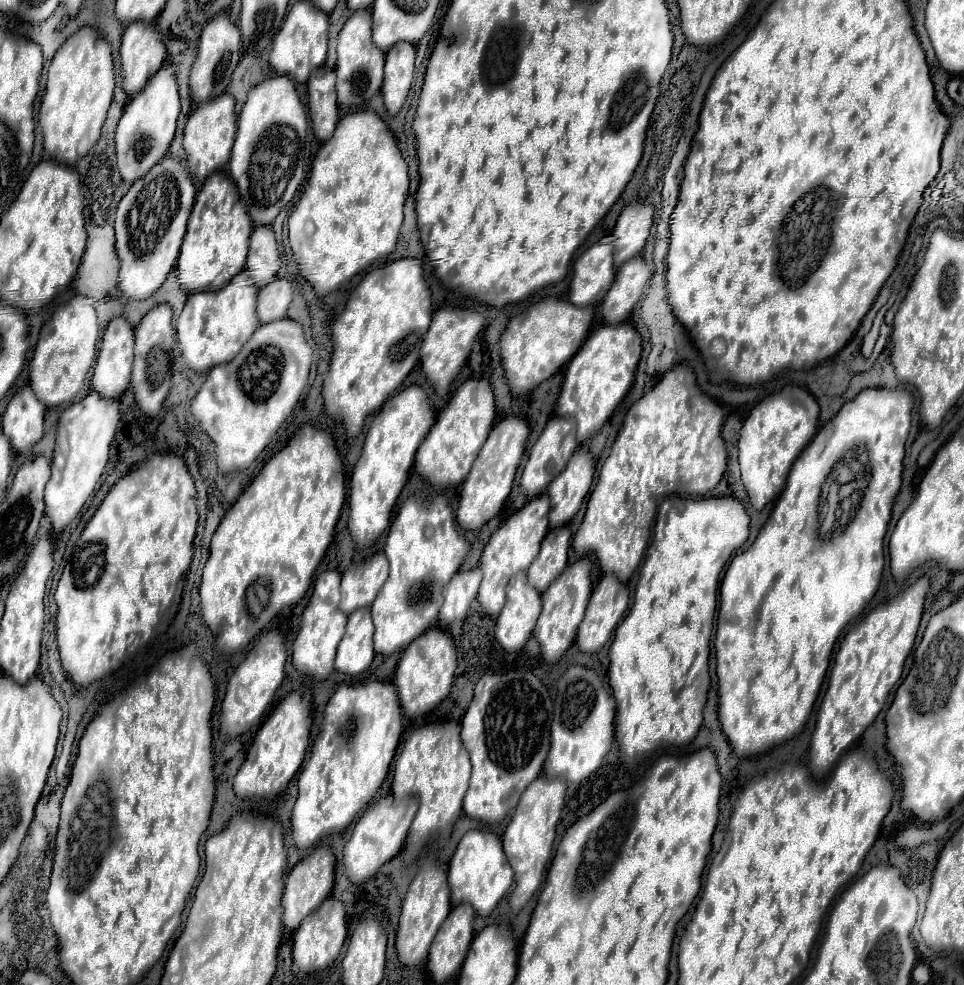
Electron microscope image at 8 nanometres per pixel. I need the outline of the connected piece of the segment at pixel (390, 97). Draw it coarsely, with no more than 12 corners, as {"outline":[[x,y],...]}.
{"outline":[[414,45],[386,53],[382,97],[396,115],[414,79]]}

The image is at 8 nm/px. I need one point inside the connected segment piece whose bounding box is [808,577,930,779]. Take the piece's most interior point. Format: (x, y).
(871, 657)

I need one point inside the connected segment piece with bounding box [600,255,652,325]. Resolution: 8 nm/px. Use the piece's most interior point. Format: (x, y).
(631, 279)

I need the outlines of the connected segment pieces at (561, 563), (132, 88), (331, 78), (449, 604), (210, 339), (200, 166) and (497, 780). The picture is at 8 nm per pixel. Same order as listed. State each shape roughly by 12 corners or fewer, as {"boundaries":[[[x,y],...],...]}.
{"boundaries":[[[548,531],[528,569],[528,583],[538,591],[566,569],[572,533]],[[156,25],[122,35],[124,91],[132,97],[166,61]],[[320,67],[308,79],[316,139],[338,123],[336,73]],[[478,569],[458,571],[444,587],[440,623],[468,615],[478,595]],[[244,273],[188,295],[176,323],[182,359],[210,371],[260,325]],[[224,93],[192,111],[184,149],[192,179],[230,161],[236,111]],[[484,675],[462,717],[464,813],[500,823],[540,775],[552,699]]]}

